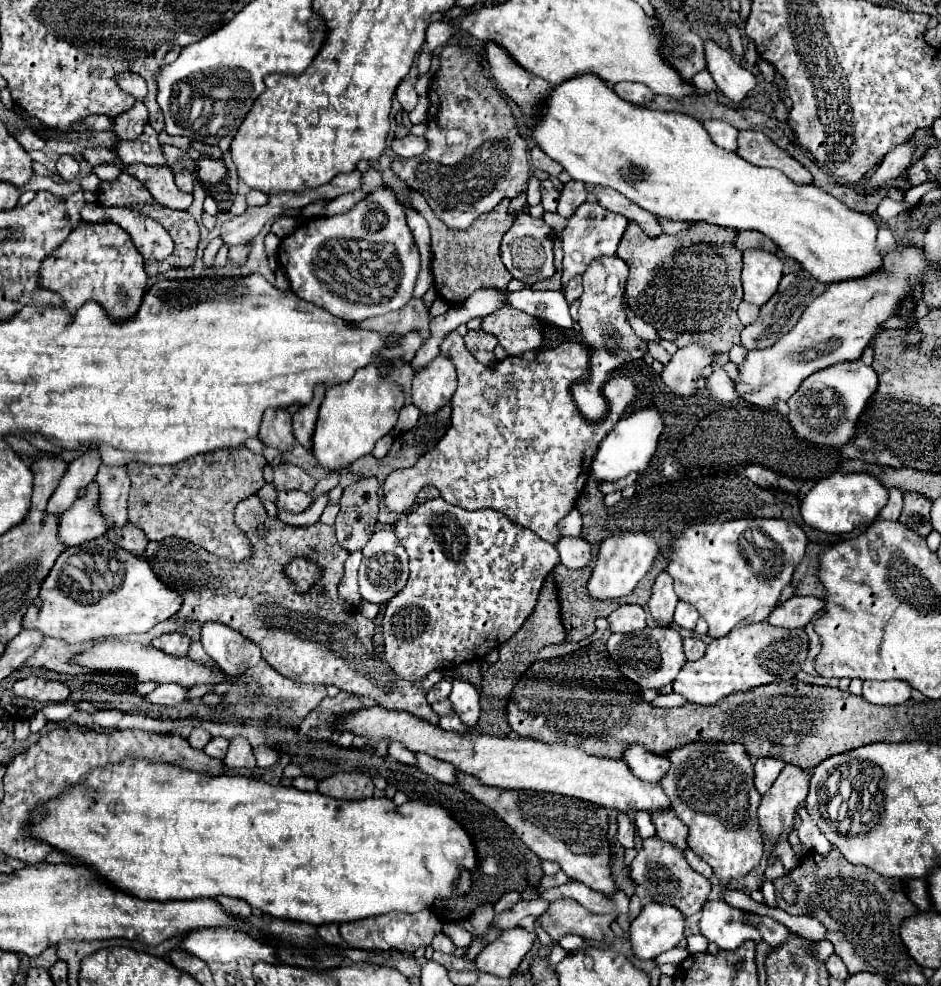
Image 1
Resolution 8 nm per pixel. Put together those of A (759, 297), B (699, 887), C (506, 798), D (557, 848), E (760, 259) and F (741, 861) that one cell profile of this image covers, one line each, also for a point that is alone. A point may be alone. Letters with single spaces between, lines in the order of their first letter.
A E
B
C D
F

